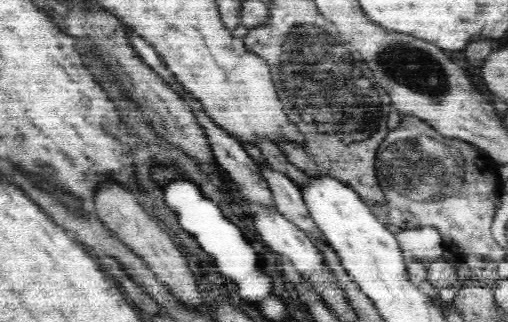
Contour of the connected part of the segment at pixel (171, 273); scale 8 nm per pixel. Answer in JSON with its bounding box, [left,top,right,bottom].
[94,184,202,306]

